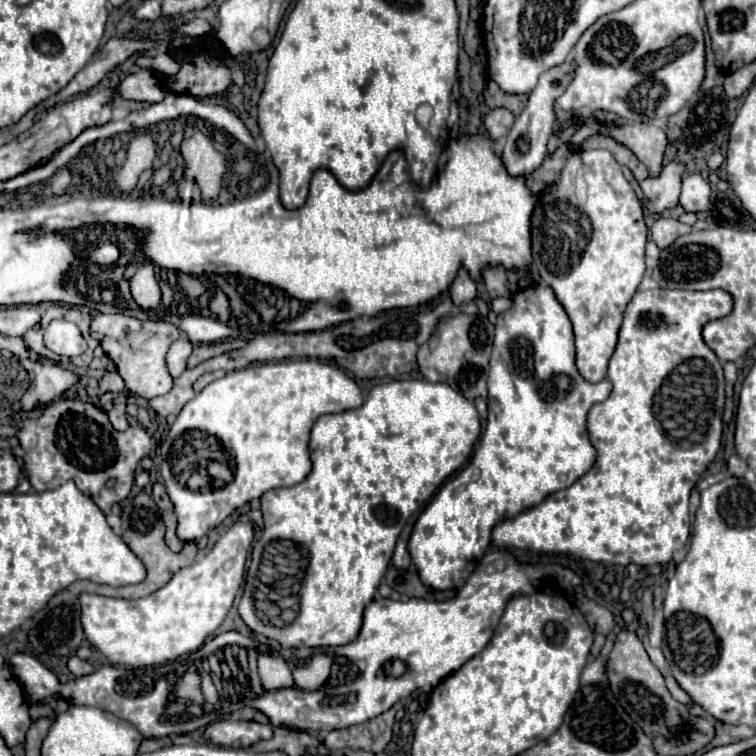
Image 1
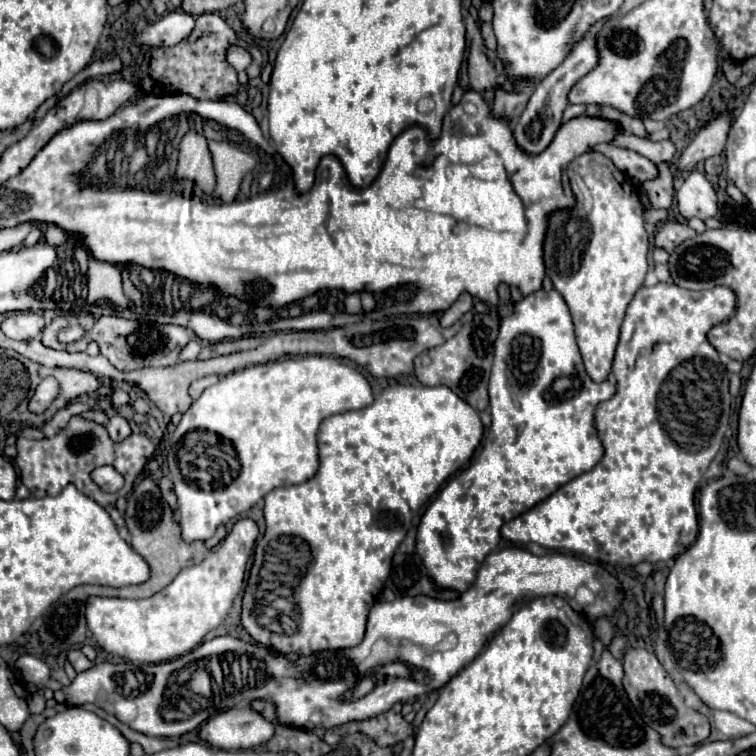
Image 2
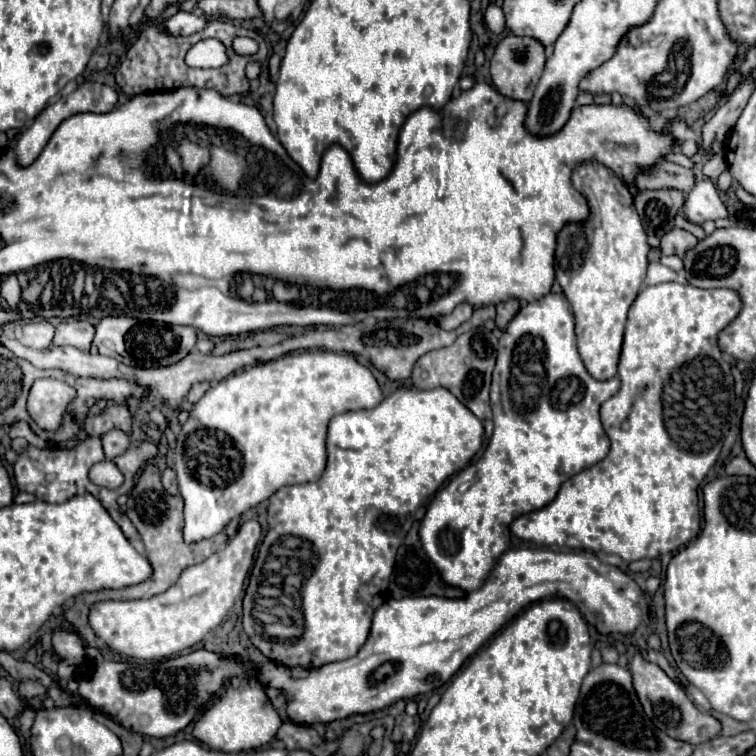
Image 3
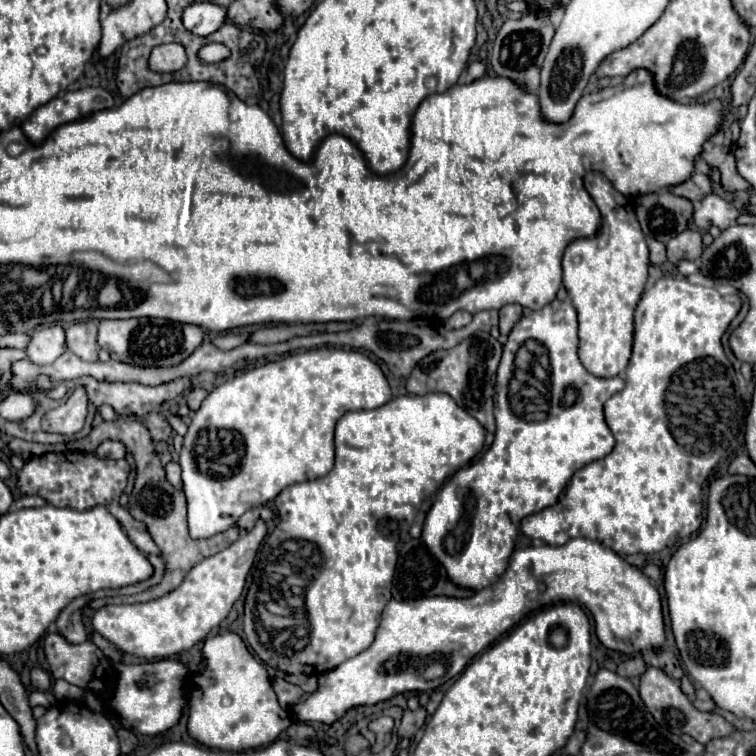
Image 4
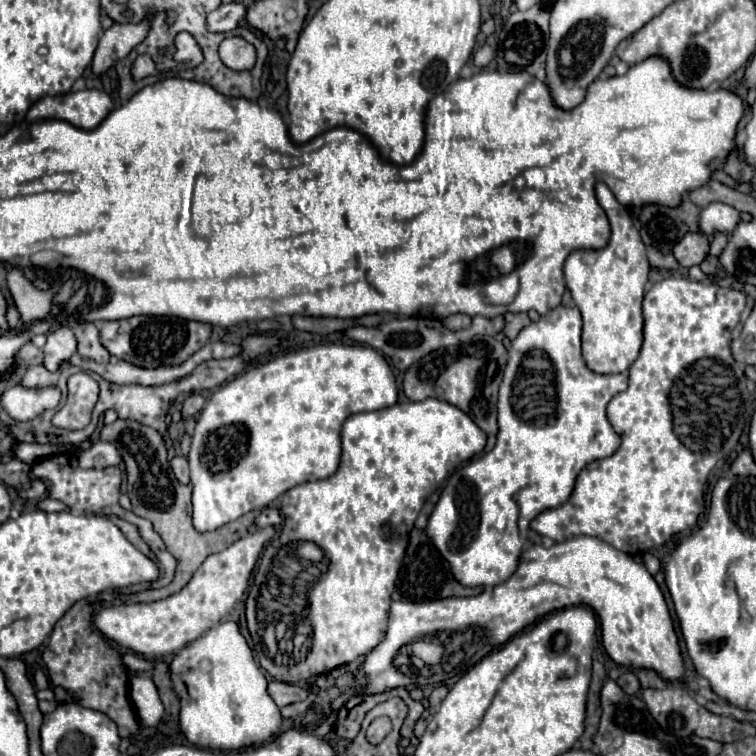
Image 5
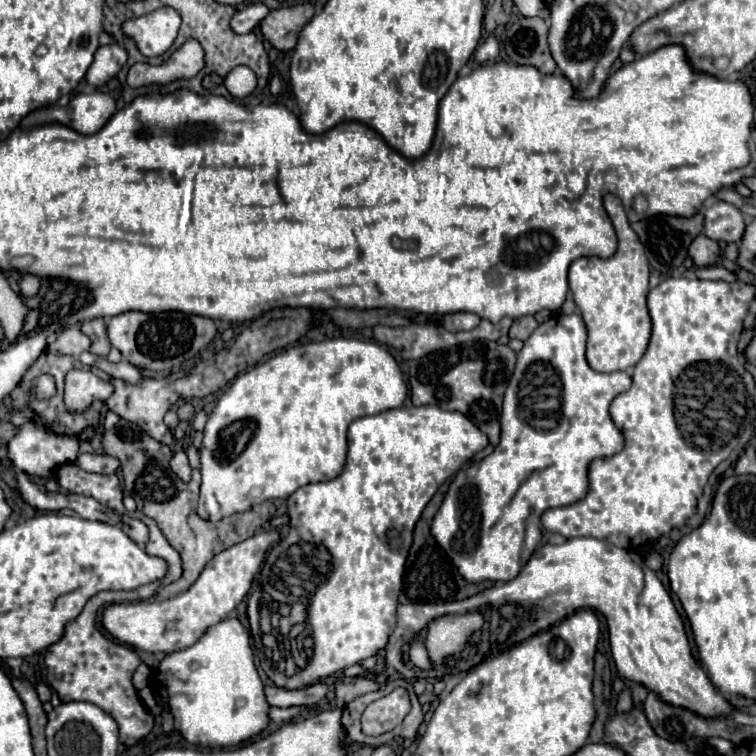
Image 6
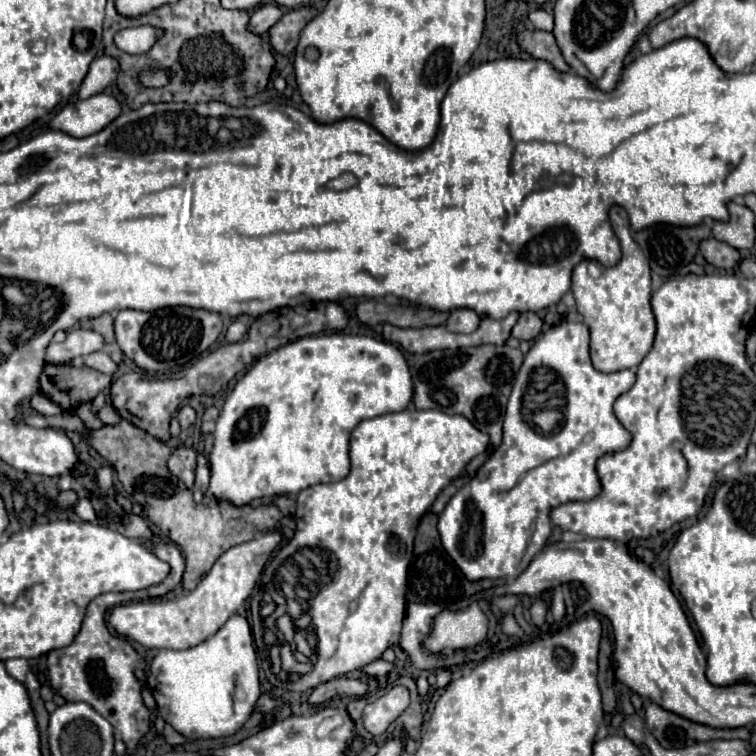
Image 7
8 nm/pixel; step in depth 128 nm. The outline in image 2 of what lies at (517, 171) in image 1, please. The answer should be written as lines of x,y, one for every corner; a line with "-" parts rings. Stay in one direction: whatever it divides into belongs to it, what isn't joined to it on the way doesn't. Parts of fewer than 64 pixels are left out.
588,32
588,34
584,34
584,38
572,48
572,52
566,56
566,60
564,60
552,74
548,74
542,82
536,84
536,90
532,92
532,96
530,96
530,100
528,100
528,104
526,104
526,108
524,108
524,112
522,112
522,116
520,116
520,120
518,120
518,124
516,124
514,130
512,130
514,140
516,140
516,144
518,144
518,148
520,148
522,152
534,156
534,154
540,154
540,152
552,142
556,130
558,130
560,124
562,124
562,112
564,112
564,108
568,106
568,98
566,98
566,96
568,96
570,88
572,88
582,76
586,76
596,64
598,64
596,38
594,38
592,32

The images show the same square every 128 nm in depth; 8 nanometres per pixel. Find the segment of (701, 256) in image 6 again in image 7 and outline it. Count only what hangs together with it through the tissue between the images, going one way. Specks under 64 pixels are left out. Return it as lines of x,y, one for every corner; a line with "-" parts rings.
706,238
700,242
700,254
704,256
704,260
712,266
718,268
734,268
740,262
740,252
724,242
718,242
716,238

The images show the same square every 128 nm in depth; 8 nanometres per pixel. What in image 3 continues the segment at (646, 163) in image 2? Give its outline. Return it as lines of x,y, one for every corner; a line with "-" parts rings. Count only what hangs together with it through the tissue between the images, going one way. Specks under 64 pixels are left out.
660,160
652,168
638,172
636,188
630,188
632,194
638,190
660,190
660,188
678,188
682,192
690,192
696,178
690,168
682,168
678,164

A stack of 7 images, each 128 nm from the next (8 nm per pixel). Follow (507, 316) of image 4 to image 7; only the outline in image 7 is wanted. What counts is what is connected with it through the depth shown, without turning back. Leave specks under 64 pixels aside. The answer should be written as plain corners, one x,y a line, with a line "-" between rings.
522,312
516,326
512,328
512,336
518,340
534,340
542,332
542,320
536,312

